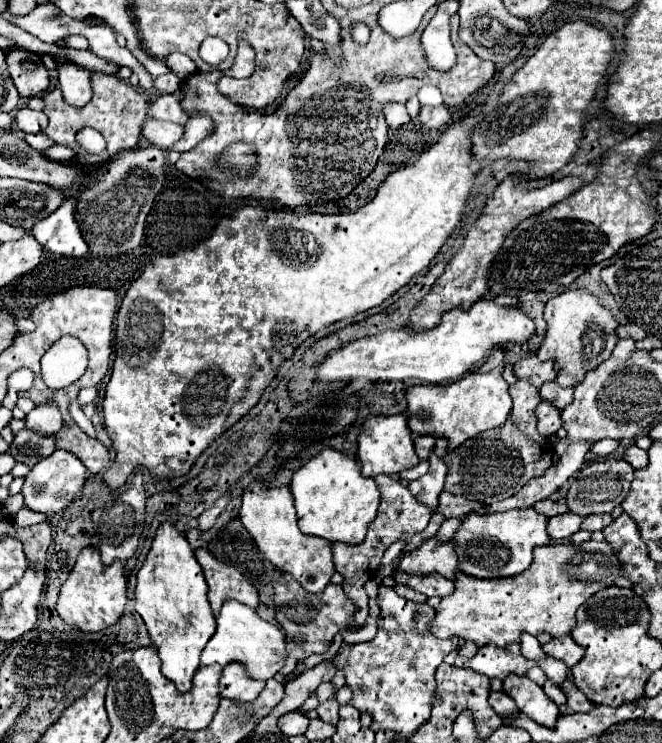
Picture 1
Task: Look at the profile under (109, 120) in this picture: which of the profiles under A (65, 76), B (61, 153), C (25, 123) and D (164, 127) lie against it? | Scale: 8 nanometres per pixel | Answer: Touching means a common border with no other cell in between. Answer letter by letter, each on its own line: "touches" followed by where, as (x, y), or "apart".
A: touches (81, 105)
B: touches (71, 146)
C: touches (47, 118)
D: touches (159, 119)

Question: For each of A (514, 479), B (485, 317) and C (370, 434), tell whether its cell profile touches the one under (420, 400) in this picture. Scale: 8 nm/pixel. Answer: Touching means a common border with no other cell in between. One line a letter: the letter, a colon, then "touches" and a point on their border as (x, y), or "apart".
A: touches (480, 432)
B: touches (460, 378)
C: touches (409, 427)

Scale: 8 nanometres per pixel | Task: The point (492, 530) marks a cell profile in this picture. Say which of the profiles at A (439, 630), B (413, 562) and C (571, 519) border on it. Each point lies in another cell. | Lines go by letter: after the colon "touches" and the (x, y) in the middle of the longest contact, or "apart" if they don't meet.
A: touches (506, 576)
B: touches (455, 554)
C: touches (546, 530)

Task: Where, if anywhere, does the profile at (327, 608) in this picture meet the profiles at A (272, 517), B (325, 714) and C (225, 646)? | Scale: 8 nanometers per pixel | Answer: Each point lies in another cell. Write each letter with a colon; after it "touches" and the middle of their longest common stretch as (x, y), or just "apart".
A: touches (299, 583)
B: apart
C: touches (285, 645)

